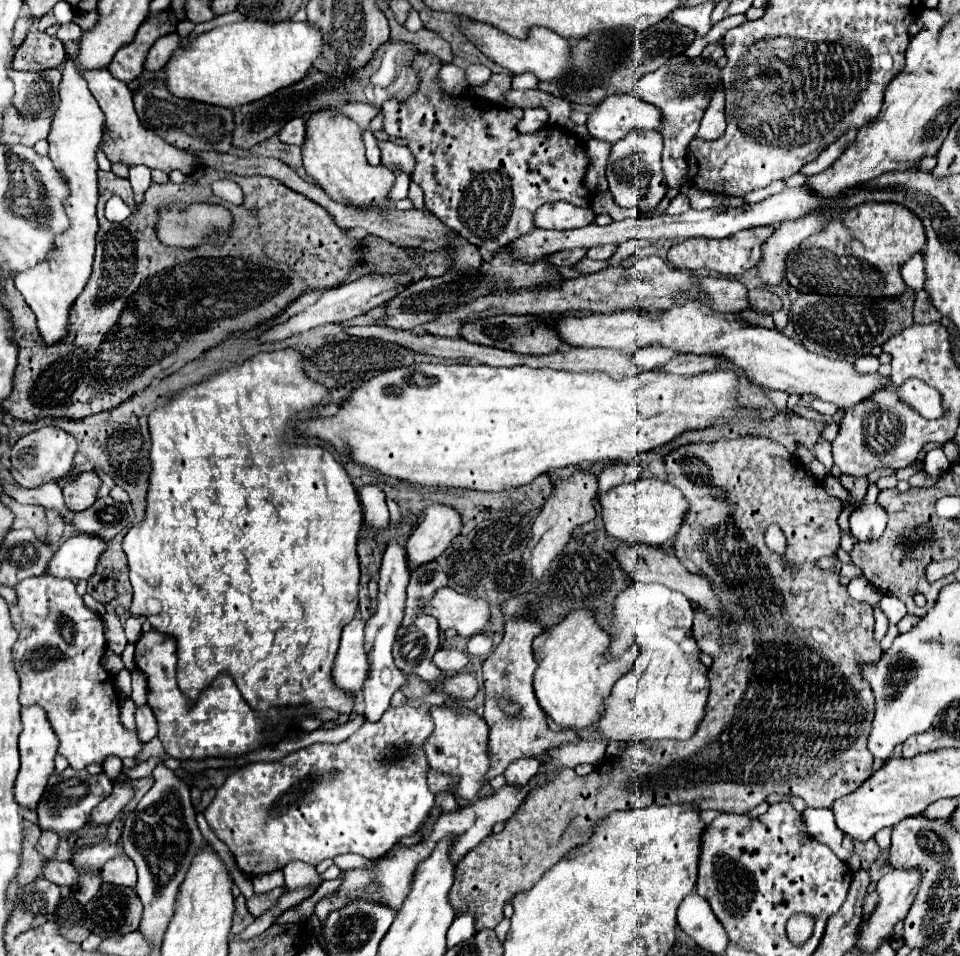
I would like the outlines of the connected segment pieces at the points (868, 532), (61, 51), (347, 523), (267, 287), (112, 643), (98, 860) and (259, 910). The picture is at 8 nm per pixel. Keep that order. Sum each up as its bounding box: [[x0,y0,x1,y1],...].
[[849,504,887,540],[15,30,65,70],[123,348,363,732],[3,168,361,422],[103,614,127,654],[71,838,123,870],[247,886,287,916]]

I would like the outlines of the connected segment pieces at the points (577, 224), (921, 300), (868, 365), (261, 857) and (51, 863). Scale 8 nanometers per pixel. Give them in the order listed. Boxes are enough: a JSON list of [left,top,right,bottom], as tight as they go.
[[535,200,595,230],[915,292,941,324],[855,354,879,372],[205,706,435,876],[43,860,79,886]]

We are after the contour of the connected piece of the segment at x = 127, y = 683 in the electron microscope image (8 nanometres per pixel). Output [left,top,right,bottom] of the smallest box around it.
[115,670,131,696]

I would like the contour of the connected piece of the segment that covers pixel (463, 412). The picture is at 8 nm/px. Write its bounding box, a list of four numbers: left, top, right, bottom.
[299,364,739,492]

